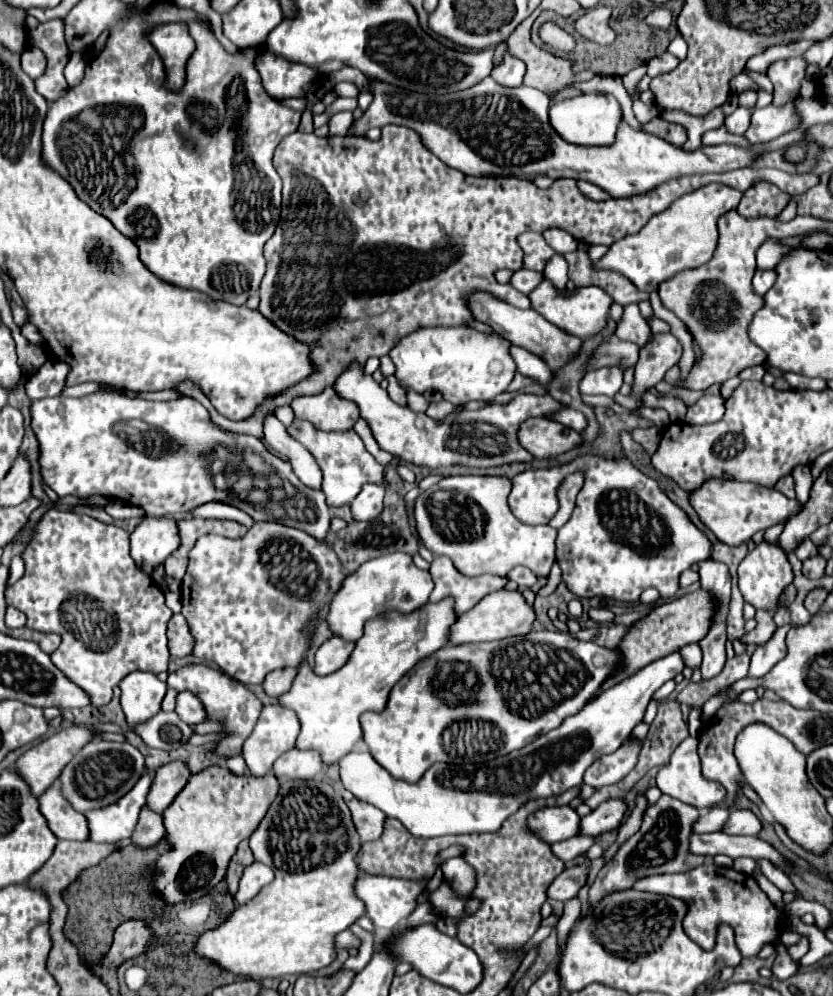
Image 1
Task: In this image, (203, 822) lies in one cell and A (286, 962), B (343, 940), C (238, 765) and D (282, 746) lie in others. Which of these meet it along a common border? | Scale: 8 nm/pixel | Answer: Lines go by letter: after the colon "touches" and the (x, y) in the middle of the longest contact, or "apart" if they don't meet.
A: touches (267, 810)
B: apart
C: touches (233, 772)
D: touches (258, 775)

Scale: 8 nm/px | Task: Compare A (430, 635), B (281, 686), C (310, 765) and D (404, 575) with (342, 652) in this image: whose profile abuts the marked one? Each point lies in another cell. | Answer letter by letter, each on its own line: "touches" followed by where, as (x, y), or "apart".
A: touches (336, 669)
B: apart
C: apart
D: touches (343, 638)

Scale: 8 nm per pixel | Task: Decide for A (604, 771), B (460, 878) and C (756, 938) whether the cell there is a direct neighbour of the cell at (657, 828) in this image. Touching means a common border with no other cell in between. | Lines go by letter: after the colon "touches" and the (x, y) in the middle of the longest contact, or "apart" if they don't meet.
A: apart
B: apart
C: touches (669, 873)

